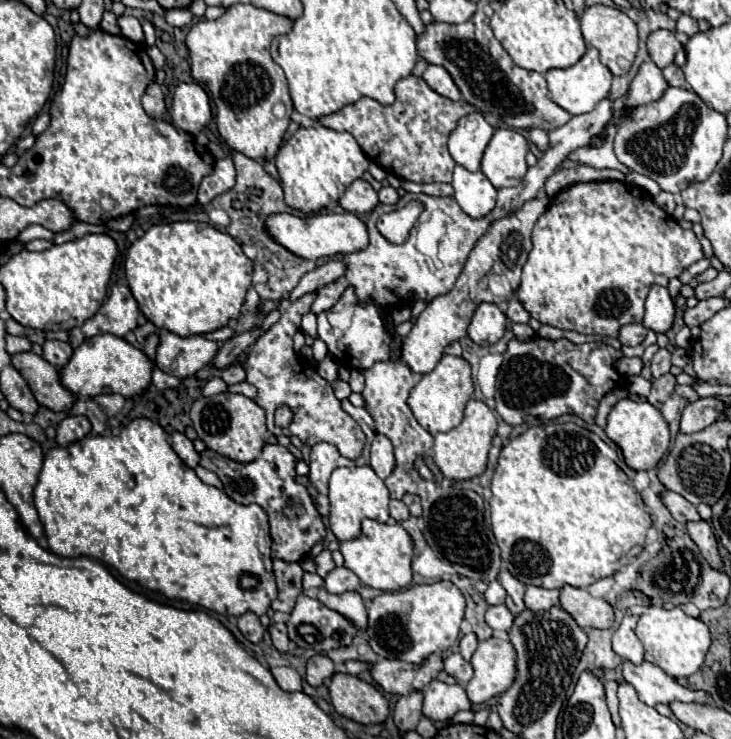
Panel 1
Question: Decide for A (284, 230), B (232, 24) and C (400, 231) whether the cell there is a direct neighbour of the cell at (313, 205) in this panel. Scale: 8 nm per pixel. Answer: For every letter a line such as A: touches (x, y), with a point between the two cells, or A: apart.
A: touches (307, 213)
B: touches (278, 148)
C: apart

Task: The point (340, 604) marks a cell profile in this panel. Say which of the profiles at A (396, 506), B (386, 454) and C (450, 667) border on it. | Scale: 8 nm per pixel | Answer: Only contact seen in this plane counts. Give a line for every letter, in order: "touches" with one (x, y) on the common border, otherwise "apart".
A: apart
B: apart
C: apart

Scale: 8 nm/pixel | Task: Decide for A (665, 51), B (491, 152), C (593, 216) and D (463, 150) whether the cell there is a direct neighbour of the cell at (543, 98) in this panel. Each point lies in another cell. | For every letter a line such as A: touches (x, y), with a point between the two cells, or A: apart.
A: apart
B: touches (512, 128)
C: apart
D: touches (486, 117)

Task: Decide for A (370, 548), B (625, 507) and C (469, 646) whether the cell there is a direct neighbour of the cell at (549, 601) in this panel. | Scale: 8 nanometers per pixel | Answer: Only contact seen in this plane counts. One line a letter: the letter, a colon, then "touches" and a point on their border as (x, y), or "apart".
A: apart
B: touches (542, 586)
C: apart

